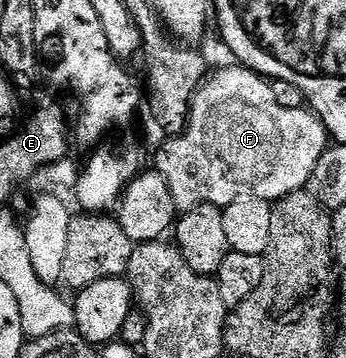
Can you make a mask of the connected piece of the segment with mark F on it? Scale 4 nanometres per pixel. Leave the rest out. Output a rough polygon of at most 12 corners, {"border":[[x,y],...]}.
{"border":[[211,70],[156,170],[179,212],[309,184],[328,128]]}

